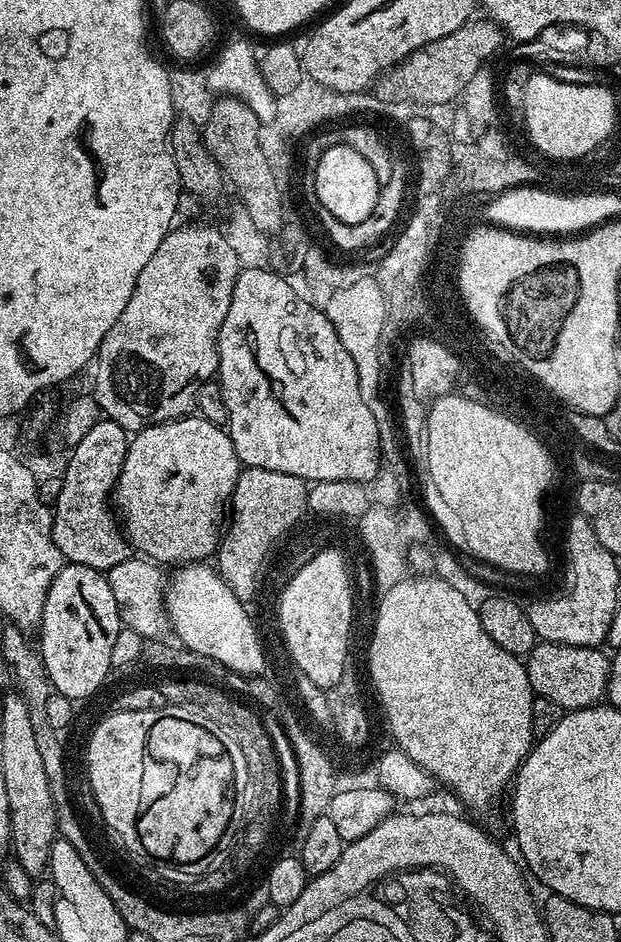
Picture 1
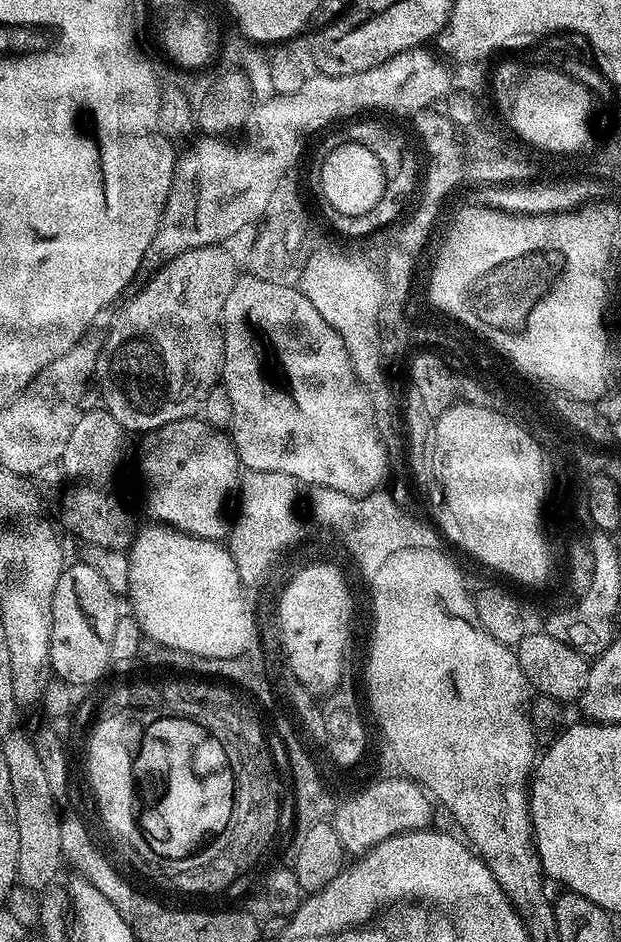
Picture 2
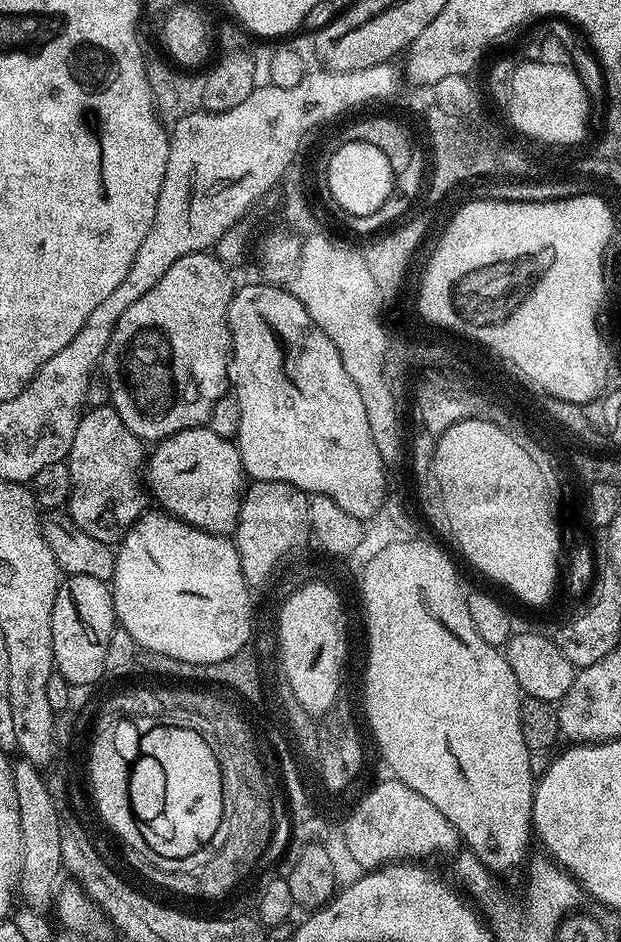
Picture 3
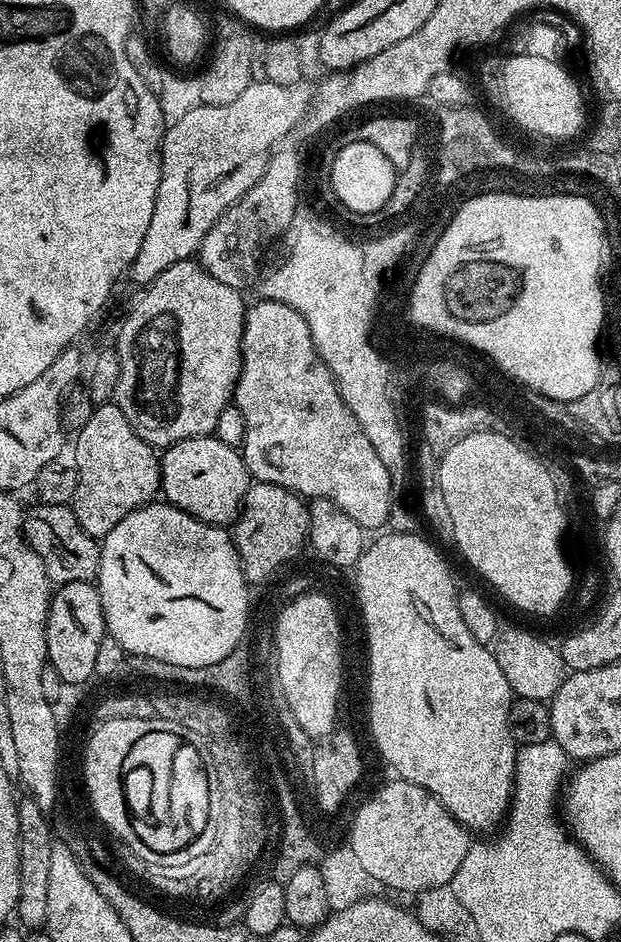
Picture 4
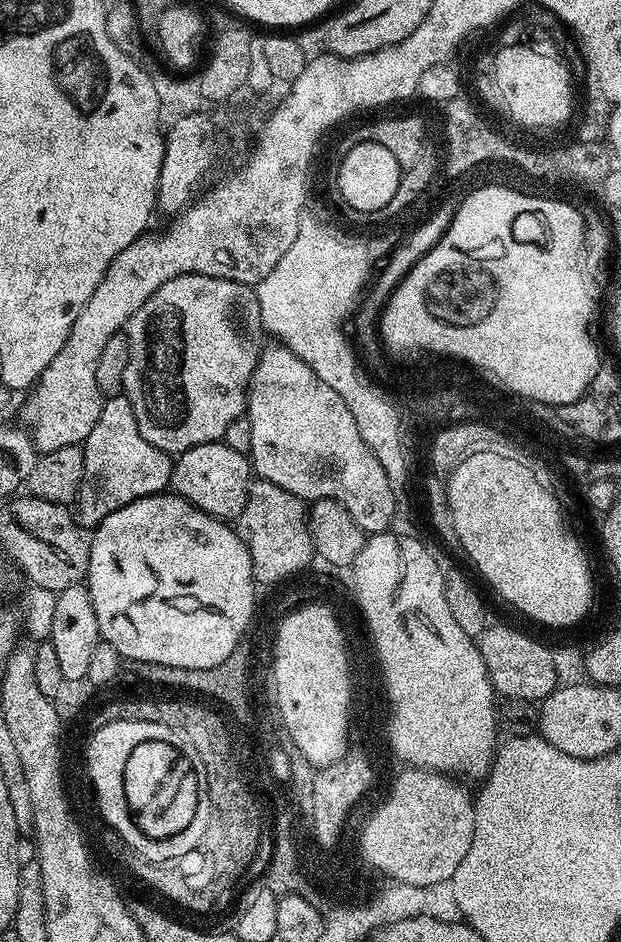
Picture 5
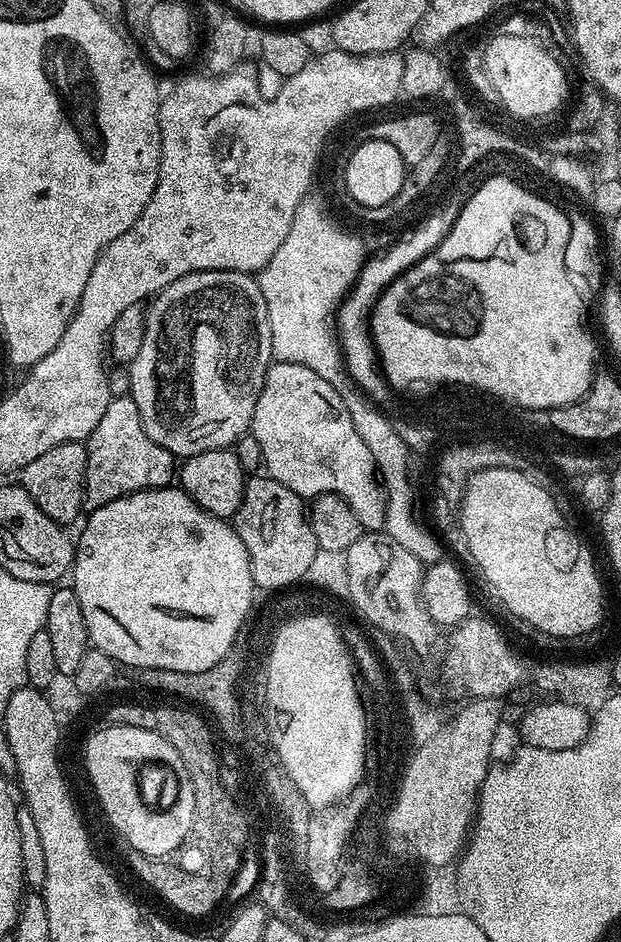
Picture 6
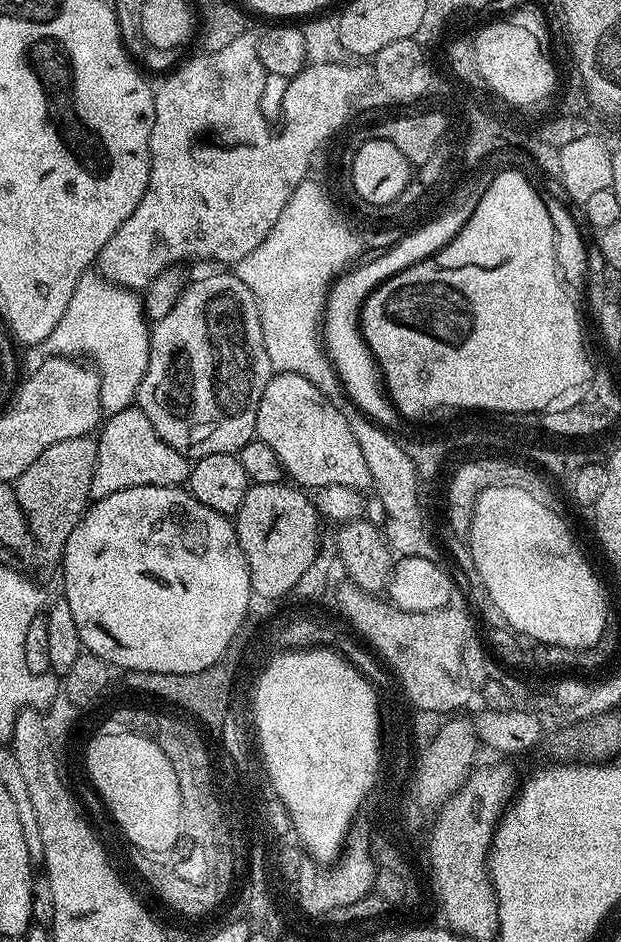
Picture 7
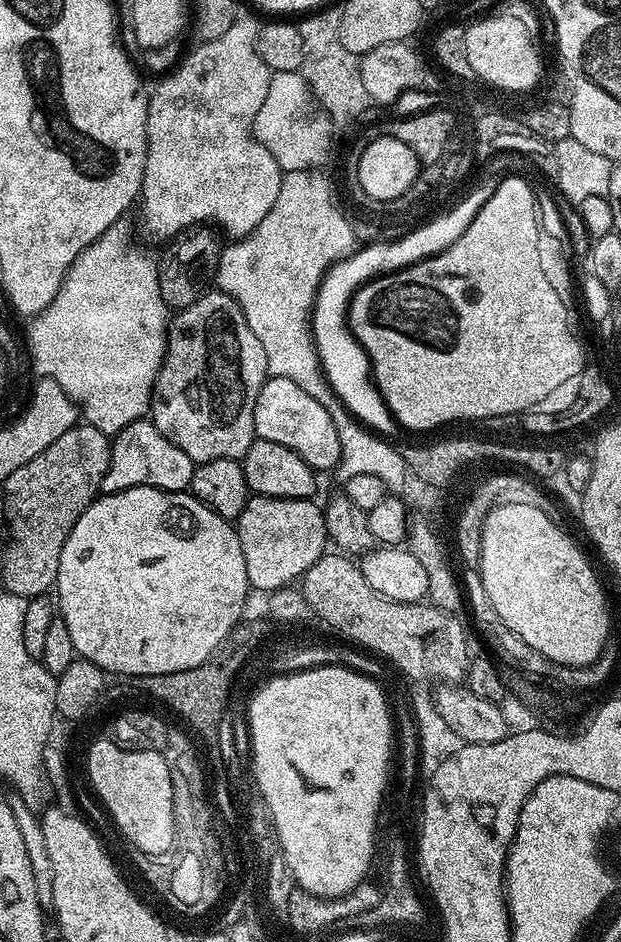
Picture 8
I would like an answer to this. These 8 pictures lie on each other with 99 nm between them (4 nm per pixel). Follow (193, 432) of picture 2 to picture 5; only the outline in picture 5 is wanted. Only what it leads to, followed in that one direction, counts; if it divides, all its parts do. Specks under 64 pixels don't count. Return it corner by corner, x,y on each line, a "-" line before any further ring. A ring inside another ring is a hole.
222,442
194,446
179,453
172,466
172,483
175,495
189,500
198,510
215,520
239,521
246,506
248,486
254,479
254,469
249,457
238,450
230,450

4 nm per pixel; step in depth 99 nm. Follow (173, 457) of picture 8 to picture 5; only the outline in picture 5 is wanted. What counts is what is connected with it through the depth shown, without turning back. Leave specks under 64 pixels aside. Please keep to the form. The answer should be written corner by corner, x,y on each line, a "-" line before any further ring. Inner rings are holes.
123,394
105,399
98,422
94,422
94,430
82,447
84,473
74,501
74,515
81,529
95,530
106,514
114,514
114,510
122,510
122,506
143,496
165,491
172,483
173,457
142,438
138,418
134,418
134,410

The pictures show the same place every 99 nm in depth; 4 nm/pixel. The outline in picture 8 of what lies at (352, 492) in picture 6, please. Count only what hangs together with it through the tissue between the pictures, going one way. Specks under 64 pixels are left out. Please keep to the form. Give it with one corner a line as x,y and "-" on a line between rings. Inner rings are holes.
269,376
264,381
254,402
254,430
259,439
278,442
278,446
294,450
294,454
301,456
317,473
323,474
327,468
341,463
338,430
334,430
330,414
326,414
322,402
310,398
310,394
290,382
290,378

